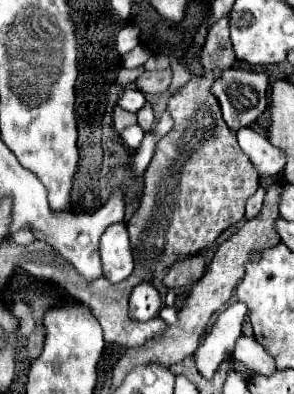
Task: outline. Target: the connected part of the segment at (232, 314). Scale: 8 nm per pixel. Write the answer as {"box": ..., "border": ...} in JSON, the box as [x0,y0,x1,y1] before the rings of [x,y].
{"box":[195,301,247,377],"border":[[[237,301],[229,309],[225,309],[219,317],[211,333],[205,337],[201,347],[195,351],[197,369],[205,377],[213,377],[219,363],[231,355],[235,339],[241,335],[241,323],[247,313],[247,305]]]}

